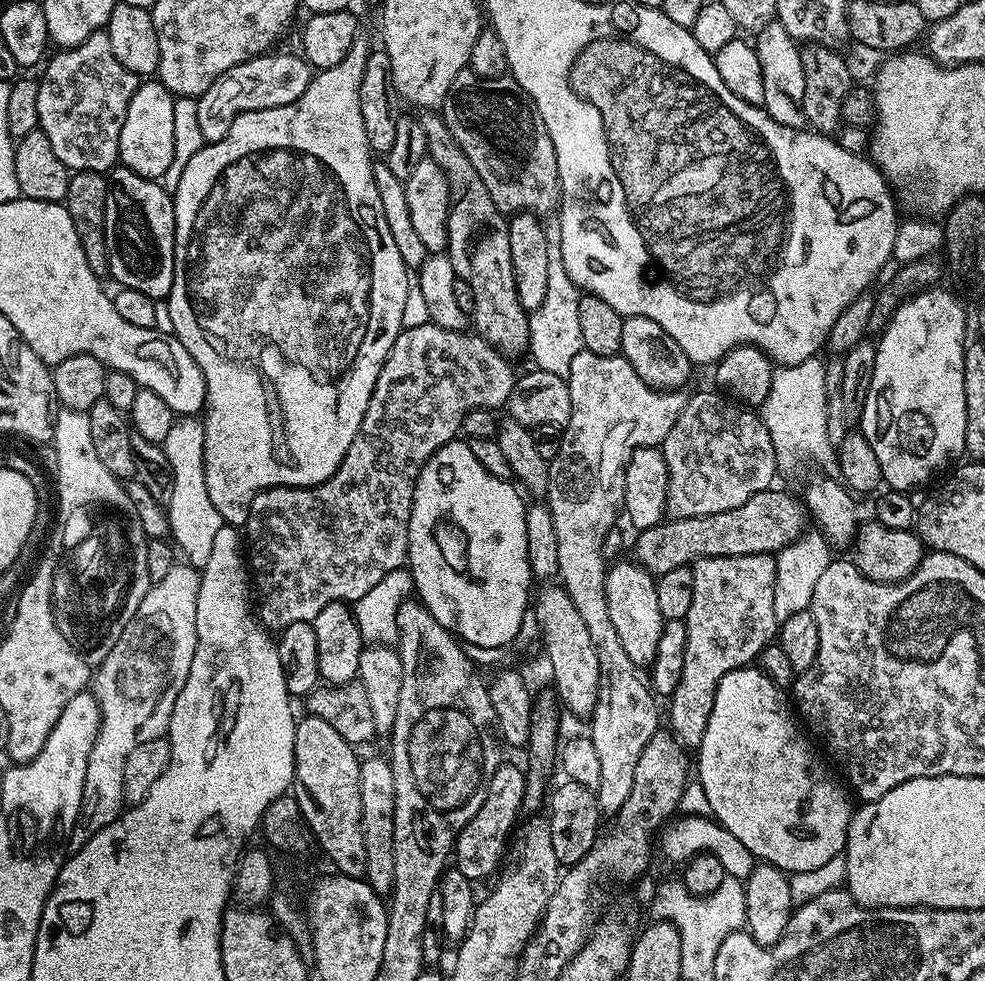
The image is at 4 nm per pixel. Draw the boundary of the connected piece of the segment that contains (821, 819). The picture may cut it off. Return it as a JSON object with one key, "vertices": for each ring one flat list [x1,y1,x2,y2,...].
{"vertices":[[756,666,739,668,722,678,716,688,706,733,696,750,696,778,710,803,710,814,729,832,710,832,710,820,707,817,683,815,673,819,660,836,666,859,684,864,690,857,706,853,718,858,725,875,744,880,755,868,756,859,791,874,820,868,830,858,843,853,854,811,854,804,850,802,851,795,820,758,821,753,818,748,814,748,815,743,802,728,798,728,793,707,785,696,785,691,771,682]]}

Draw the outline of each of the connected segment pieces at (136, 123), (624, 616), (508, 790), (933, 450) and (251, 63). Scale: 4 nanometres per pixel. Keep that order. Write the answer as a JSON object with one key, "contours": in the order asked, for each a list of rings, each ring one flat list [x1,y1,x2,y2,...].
{"contours":[[[148,78,134,90,134,98,130,98,130,106,126,106,126,122,122,122,119,163,147,180,159,181,177,163,176,136,178,129,174,126,175,99,170,90,161,84,159,79]],[[631,559,623,560,613,563,607,569,608,577,604,583,610,622,614,622,614,630,618,630,618,639,622,641,630,662,637,666,651,666,654,654,658,654,658,638,662,638,665,621,662,610,658,610,657,577]],[[502,762,494,770,494,778,490,778,490,786,486,790,486,802,466,822,466,826,458,834,454,849,454,866,466,878,473,882,484,880,487,876,497,875,496,867,508,848,508,835,517,827,516,815,524,808,524,795,526,794,526,772,523,767,516,764]],[[933,286,917,296,901,299,879,336,874,378,870,378,870,390,858,428,874,449,878,466,882,466,883,483,889,489,911,493,912,488,926,483,939,468,946,467,951,460,959,461,965,455,964,308,954,293,947,292,944,286]],[[297,53,272,55,249,57,238,66,231,67,197,97,199,125,195,131,201,136,201,141,213,144,221,140,233,125,234,118,242,112,289,105,305,93,306,86,314,75,308,61]]]}

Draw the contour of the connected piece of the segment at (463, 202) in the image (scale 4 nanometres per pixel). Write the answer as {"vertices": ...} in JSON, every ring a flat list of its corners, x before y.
{"vertices":[[424,114,419,117,422,130,426,130,428,156,438,162,438,166,446,174,452,190,452,198,448,205,448,246,446,255,456,271,457,280,465,280,474,293,474,310,470,314,471,323,476,324,475,331,488,344,493,344,499,352,509,358,516,358,519,352,529,351,528,320,529,313,524,311,522,302,518,302,518,290,514,286,514,262,510,262,510,234,505,213,496,209,482,178,478,178,478,170,470,166,470,158,462,154,458,142,450,134,443,115]]}

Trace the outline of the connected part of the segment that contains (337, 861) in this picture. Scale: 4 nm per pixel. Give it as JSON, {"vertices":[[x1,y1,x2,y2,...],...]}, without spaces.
{"vertices":[[311,714,301,715,296,722,294,734,294,762,296,763,296,778,294,795,318,848,328,855,335,871,341,876,363,877,366,870,366,849,363,841,362,805,359,794,359,770,361,757,356,757,357,749,330,722]]}

